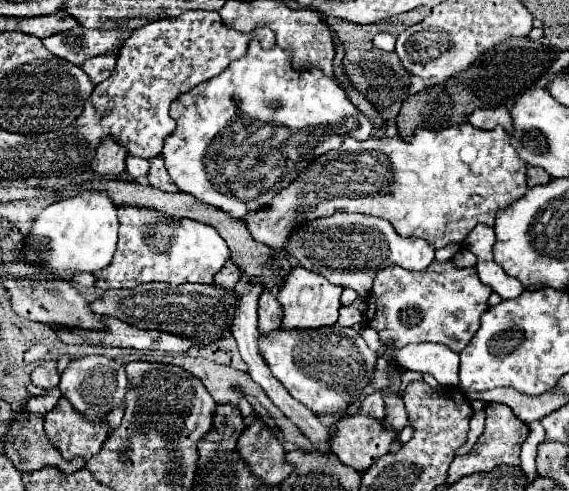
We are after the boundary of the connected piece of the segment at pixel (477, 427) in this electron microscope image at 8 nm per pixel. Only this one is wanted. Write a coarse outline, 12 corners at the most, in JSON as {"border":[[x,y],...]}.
{"border":[[485,412],[471,418],[467,442],[457,450],[457,456],[467,454],[483,432]]}

